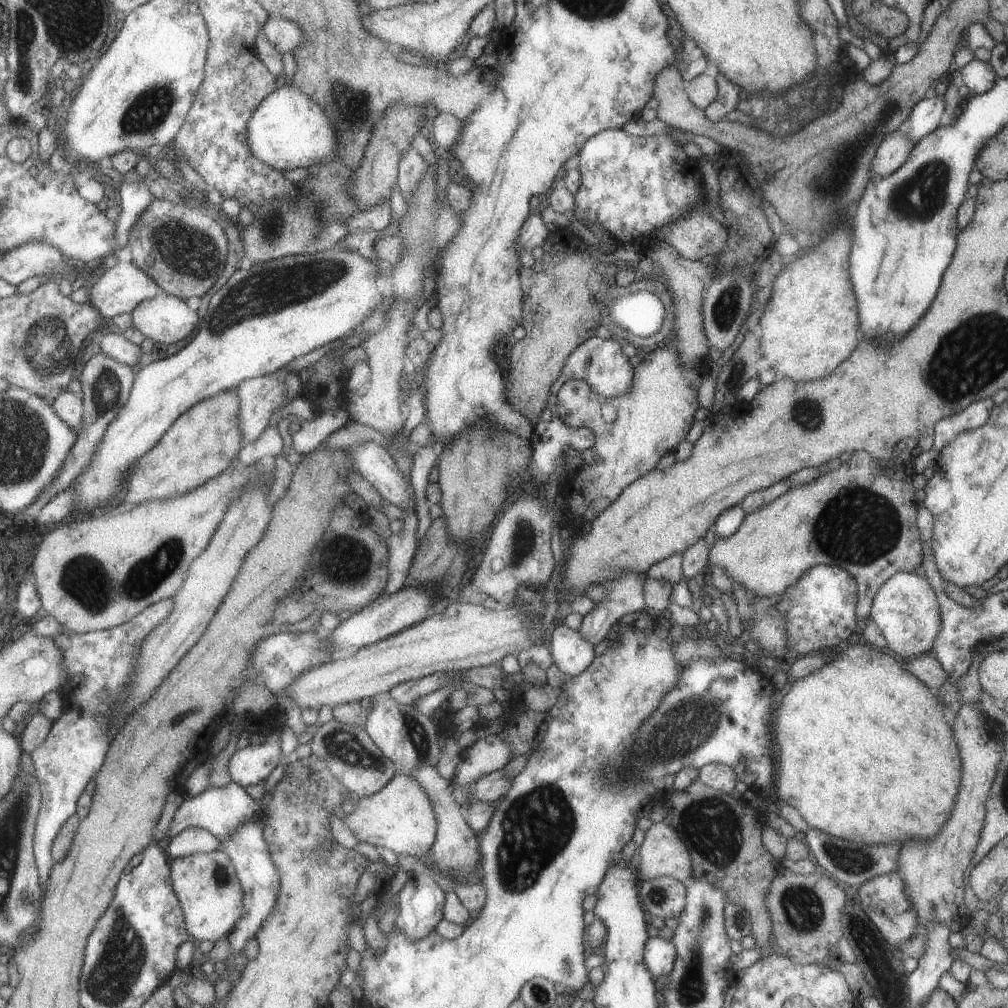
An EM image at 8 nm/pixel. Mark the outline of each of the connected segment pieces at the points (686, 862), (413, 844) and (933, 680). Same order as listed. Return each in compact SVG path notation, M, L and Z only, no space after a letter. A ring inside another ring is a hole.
M666 820L648 828L644 842L637 850L636 866L640 883L660 876L682 882L692 877L690 852L675 827Z
M398 774L388 788L359 800L357 809L343 820L361 842L389 848L397 855L411 854L418 859L434 848L441 825L437 807L426 786L422 786L415 775Z
M932 653L908 658L906 668L910 674L914 674L930 689L939 689L951 680L950 676L946 674L946 670L942 668L942 664Z

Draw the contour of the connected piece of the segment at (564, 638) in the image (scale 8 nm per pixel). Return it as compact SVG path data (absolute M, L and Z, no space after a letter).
M570 625L555 628L550 641L554 662L568 678L582 674L596 658L593 643Z

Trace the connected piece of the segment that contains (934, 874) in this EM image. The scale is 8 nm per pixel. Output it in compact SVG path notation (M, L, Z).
M962 704L951 725L962 762L962 780L954 810L946 820L946 826L932 840L910 840L901 847L898 872L902 874L906 896L916 910L920 928L928 928L932 922L940 922L946 928L955 922L960 931L969 926L964 873L978 848L986 818L986 801L998 772L998 762L1002 760L1002 740L990 741L987 718L987 713L978 710L978 704Z

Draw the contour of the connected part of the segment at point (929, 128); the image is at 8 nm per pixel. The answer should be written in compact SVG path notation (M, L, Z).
M943 95L923 98L910 113L910 140L912 144L918 144L924 136L934 132L940 126L940 118L945 112L945 100Z

